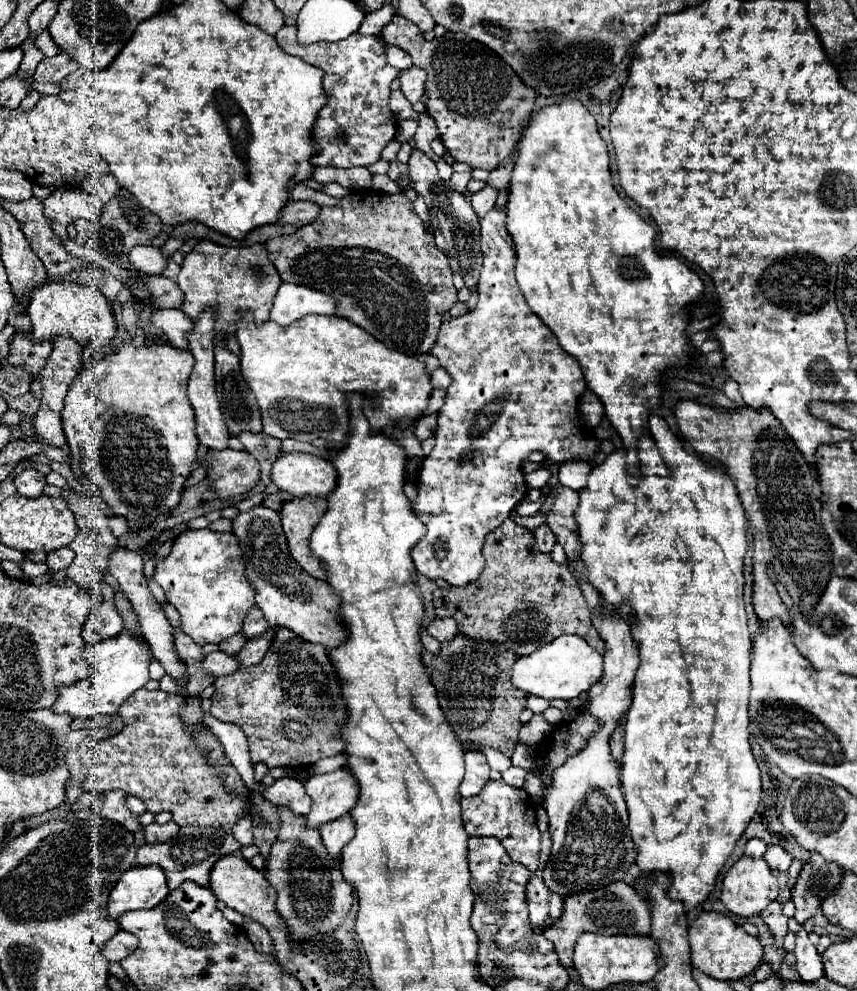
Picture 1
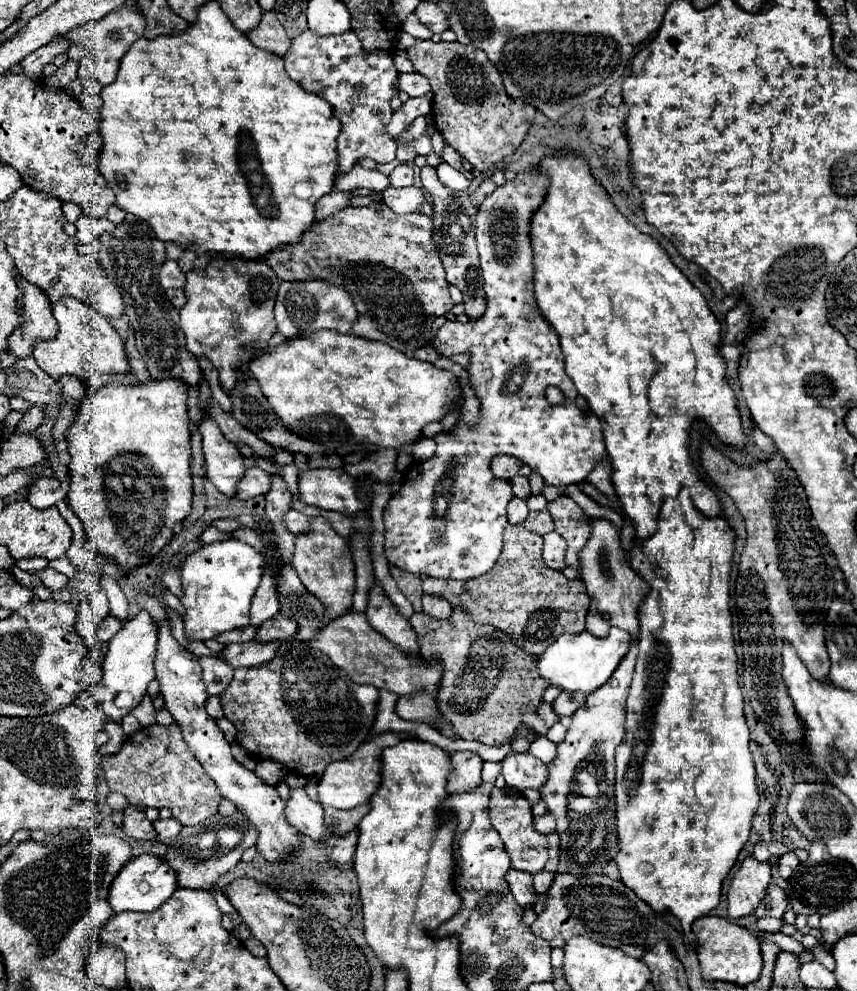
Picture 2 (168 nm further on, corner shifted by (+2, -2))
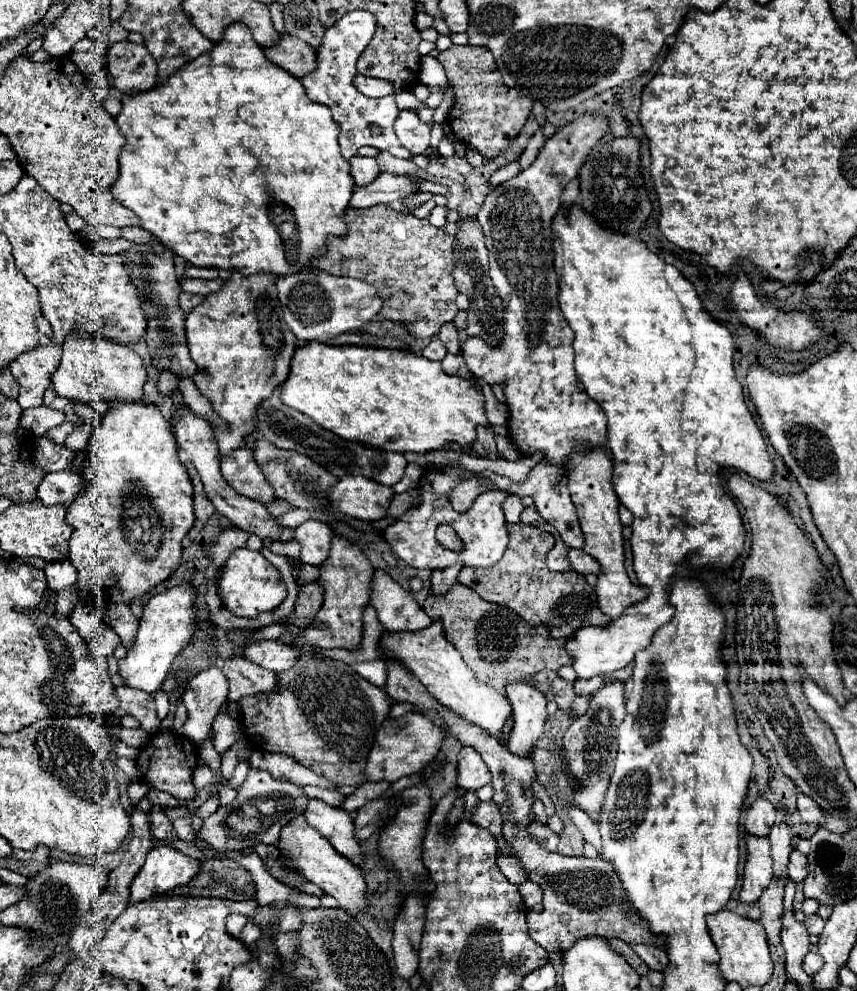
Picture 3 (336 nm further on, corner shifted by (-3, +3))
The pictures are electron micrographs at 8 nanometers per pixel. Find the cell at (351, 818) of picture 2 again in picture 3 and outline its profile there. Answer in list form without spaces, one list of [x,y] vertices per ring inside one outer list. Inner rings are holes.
[[[379,781],[379,783],[363,783],[357,787],[357,791],[349,797],[343,799],[343,809],[347,813],[355,813],[357,809],[361,809],[367,801],[373,801],[373,799],[379,799],[385,791],[389,789],[389,783],[387,781]]]

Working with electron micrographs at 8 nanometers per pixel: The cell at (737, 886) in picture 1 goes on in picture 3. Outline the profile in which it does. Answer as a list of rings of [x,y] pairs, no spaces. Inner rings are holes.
[[[747,835],[747,863],[743,873],[743,885],[739,899],[745,905],[757,903],[761,893],[769,887],[773,873],[773,859],[771,859],[771,845],[769,839]]]

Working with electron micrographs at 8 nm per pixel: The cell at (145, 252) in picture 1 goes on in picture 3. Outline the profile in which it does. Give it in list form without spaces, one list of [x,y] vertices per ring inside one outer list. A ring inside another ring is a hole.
[[[183,275],[179,279],[181,283],[181,289],[183,291],[189,291],[189,293],[199,293],[199,295],[209,295],[211,291],[215,291],[223,281],[221,279],[215,279],[215,281],[207,281],[207,279],[191,279],[187,275]]]

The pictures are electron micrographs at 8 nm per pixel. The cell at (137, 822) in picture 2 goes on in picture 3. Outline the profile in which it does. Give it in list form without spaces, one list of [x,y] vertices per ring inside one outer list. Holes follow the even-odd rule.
[[[157,807],[149,811],[149,831],[155,839],[175,839],[175,831],[171,827],[171,821],[161,813]]]

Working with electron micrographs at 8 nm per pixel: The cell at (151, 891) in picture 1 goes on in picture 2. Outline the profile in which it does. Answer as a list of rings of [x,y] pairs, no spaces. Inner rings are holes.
[[[142,854],[134,860],[130,860],[120,874],[114,878],[110,886],[110,896],[108,902],[114,912],[124,912],[124,910],[134,910],[134,912],[152,912],[158,910],[160,904],[164,904],[178,888],[176,882],[176,872],[162,862],[160,856],[154,854]]]

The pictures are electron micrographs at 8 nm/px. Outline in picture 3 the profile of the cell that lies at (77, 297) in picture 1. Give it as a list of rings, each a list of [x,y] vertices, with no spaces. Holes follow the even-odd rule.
[[[69,333],[63,343],[63,357],[59,367],[51,375],[51,383],[57,395],[73,401],[139,401],[143,395],[143,383],[147,379],[141,357],[123,343],[117,341],[101,341],[91,337],[91,333]]]

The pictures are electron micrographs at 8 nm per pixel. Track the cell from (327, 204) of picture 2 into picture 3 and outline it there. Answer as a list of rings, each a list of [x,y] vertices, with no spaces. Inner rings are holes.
[[[381,173],[371,185],[355,187],[351,205],[355,207],[373,207],[379,203],[391,203],[399,201],[405,195],[413,193],[415,185],[413,179],[407,175],[393,175],[393,173]]]

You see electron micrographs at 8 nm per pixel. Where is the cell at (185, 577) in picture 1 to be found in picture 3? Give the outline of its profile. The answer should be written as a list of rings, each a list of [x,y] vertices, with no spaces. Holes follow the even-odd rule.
[[[239,547],[221,567],[221,575],[217,579],[217,595],[229,613],[237,617],[257,617],[265,611],[273,611],[285,599],[287,587],[281,581],[279,569],[273,567],[259,551]]]

